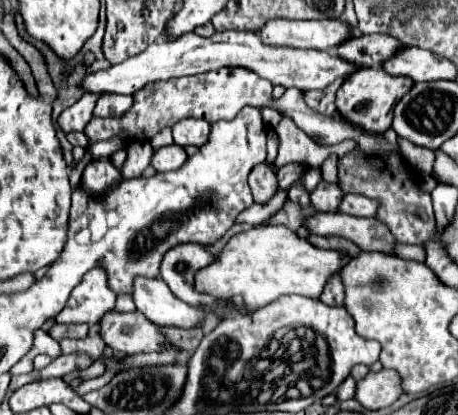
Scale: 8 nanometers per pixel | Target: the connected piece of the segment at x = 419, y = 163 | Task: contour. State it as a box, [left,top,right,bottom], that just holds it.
[397,137,435,174]

